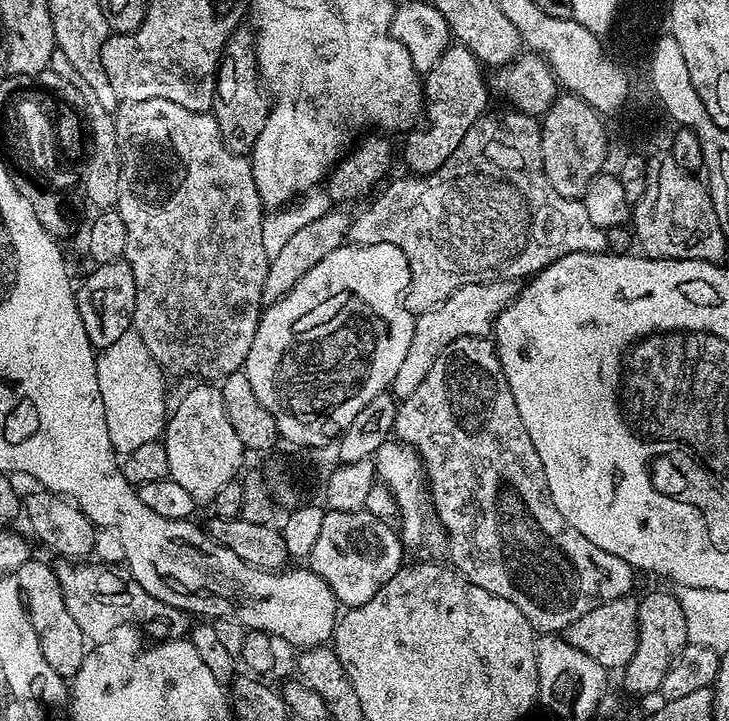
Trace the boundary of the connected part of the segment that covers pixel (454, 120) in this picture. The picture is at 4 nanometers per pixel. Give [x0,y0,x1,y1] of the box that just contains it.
[403,43,490,176]

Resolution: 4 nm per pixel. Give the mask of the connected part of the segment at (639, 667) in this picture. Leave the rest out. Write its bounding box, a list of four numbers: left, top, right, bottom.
[622,592,688,696]

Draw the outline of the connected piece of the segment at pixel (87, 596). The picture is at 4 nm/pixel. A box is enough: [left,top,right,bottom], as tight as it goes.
[55,562,190,638]

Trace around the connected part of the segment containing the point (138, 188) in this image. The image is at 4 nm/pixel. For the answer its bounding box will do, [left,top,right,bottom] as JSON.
[114,98,270,382]

